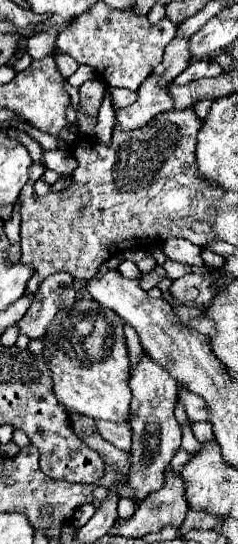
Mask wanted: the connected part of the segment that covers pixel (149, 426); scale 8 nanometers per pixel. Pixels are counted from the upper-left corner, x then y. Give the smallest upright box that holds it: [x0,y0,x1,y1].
[128,355,180,505]

